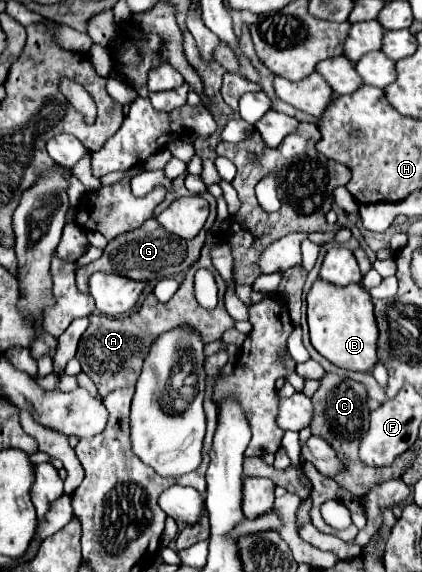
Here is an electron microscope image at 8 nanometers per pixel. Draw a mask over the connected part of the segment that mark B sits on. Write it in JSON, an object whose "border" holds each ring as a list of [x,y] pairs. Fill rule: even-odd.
{"border":[[[321,278],[313,282],[307,292],[307,318],[313,348],[335,366],[369,372],[377,364],[377,324],[373,316],[373,302],[361,284],[331,286]]]}

